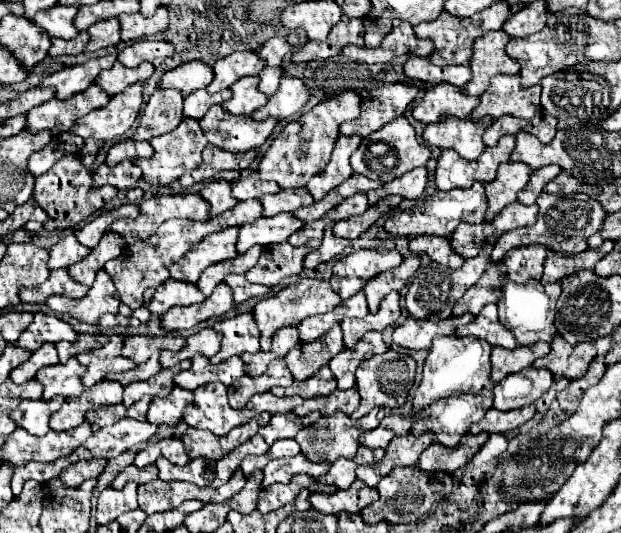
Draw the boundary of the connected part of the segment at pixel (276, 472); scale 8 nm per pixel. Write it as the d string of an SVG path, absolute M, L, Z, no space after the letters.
M298 454L294 458L280 458L280 460L270 460L264 468L264 480L262 488L268 488L272 484L288 484L292 476L296 474L308 474L312 478L318 478L320 474L328 472L328 464L314 464L310 462L304 454Z

